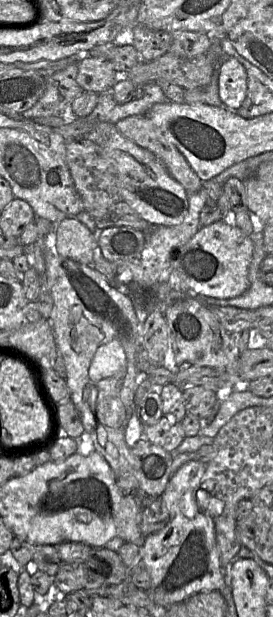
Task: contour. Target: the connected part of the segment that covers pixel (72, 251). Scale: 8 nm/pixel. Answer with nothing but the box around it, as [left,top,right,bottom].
[56,218,95,265]

